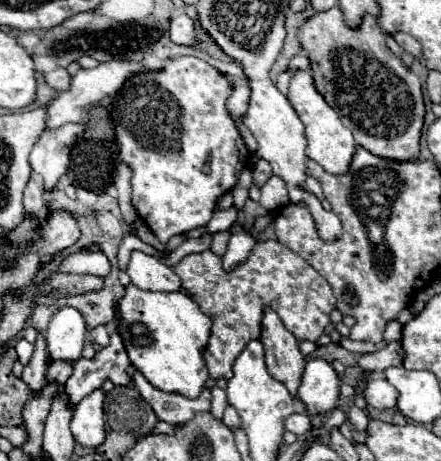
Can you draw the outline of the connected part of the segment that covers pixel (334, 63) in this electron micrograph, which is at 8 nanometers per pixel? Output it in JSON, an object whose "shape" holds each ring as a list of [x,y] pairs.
{"shape":[[[338,6],[316,12],[298,30],[298,42],[306,50],[312,62],[312,78],[322,98],[336,110],[342,124],[352,132],[358,146],[370,150],[376,156],[392,160],[414,160],[420,154],[420,132],[424,124],[424,102],[420,78],[412,74],[400,58],[396,58],[386,46],[386,34],[378,28],[376,16],[364,14],[358,28],[348,28]]]}

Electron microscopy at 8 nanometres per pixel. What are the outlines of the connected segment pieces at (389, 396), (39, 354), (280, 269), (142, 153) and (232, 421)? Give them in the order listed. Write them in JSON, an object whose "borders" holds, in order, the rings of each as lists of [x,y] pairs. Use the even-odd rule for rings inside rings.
{"borders":[[[[370,380],[366,390],[364,390],[364,398],[366,398],[368,406],[384,410],[384,408],[394,408],[396,406],[398,392],[386,380]]],[[[38,332],[38,338],[34,342],[34,354],[32,354],[30,362],[24,366],[24,372],[22,372],[22,380],[26,380],[26,384],[30,386],[32,392],[38,392],[38,388],[42,388],[42,376],[46,372],[46,362],[48,362],[46,340]]],[[[278,240],[264,242],[258,242],[252,248],[252,256],[232,272],[226,272],[222,268],[222,260],[210,250],[190,254],[174,266],[174,272],[182,280],[182,288],[212,320],[212,334],[204,352],[204,360],[208,364],[210,376],[214,378],[228,378],[238,352],[242,352],[250,340],[260,338],[262,306],[276,310],[284,326],[298,340],[316,342],[330,324],[330,312],[334,310],[336,300],[326,278],[306,264],[302,256],[284,244],[278,244]]],[[[182,56],[178,60],[170,60],[158,72],[130,76],[114,96],[116,106],[110,108],[110,118],[114,120],[118,156],[132,170],[132,204],[162,244],[176,234],[206,226],[214,214],[218,198],[236,186],[248,164],[250,152],[226,112],[226,100],[230,94],[232,86],[220,70],[200,58]]],[[[228,406],[228,408],[226,408],[226,412],[224,412],[224,416],[222,416],[222,424],[224,424],[224,426],[228,426],[230,430],[238,430],[238,428],[242,426],[240,416],[238,416],[238,412],[236,412],[232,406]]]]}

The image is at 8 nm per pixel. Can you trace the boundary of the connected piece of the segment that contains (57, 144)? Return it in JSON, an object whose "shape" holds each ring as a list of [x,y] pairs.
{"shape":[[[66,124],[54,132],[44,130],[30,152],[32,170],[42,176],[42,190],[50,192],[68,170],[68,152],[84,124]]]}

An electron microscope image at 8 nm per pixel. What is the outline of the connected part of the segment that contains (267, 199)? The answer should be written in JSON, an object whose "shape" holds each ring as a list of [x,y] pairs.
{"shape":[[[270,176],[268,182],[262,186],[262,196],[260,196],[260,206],[266,210],[278,210],[282,206],[288,206],[290,198],[288,196],[288,186],[280,176]]]}

